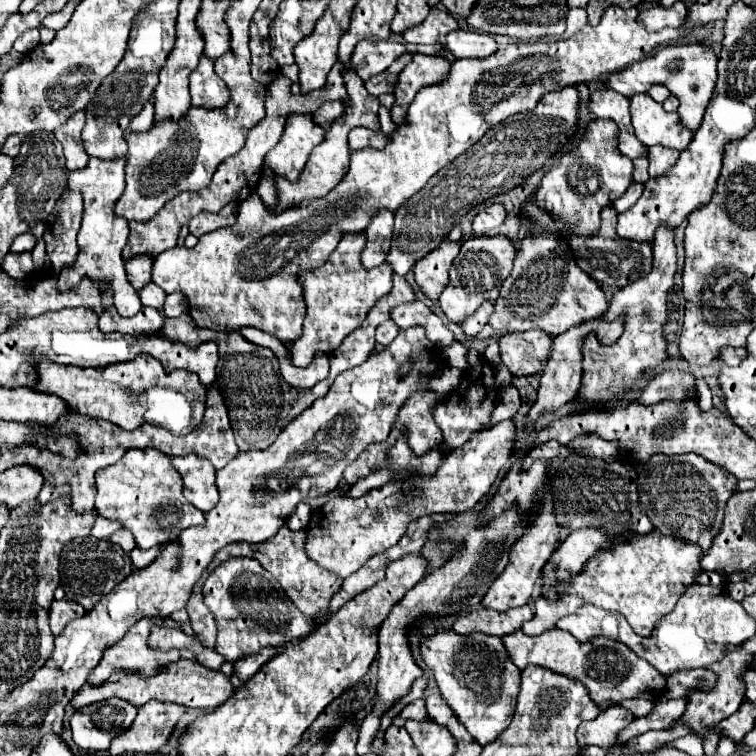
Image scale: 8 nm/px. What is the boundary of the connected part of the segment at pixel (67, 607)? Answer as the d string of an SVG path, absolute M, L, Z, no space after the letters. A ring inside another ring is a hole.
M53 601L53 607L49 609L49 619L51 619L51 631L53 635L59 635L65 625L77 617L81 617L85 613L83 605L75 603L75 601Z

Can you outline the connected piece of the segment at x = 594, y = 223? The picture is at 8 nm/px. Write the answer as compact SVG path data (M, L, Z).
M611 119L593 121L579 147L573 149L575 147L569 144L567 151L560 155L559 161L541 179L541 185L533 195L535 203L547 211L553 221L565 223L565 231L577 235L595 235L601 225L601 209L613 205L613 201L617 201L631 185L633 163L631 159L625 159L621 151L617 151L617 135L619 129Z

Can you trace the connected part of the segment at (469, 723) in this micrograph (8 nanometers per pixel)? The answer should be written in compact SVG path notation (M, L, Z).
M441 631L421 637L419 649L425 665L435 675L441 695L465 729L481 745L493 741L493 737L497 737L511 723L521 673L517 667L513 667L513 663L509 663L501 639L485 633L457 635L455 631Z

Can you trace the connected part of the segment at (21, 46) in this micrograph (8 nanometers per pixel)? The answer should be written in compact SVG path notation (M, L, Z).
M32 28L20 35L14 42L14 49L27 54L32 51L40 42L40 34L37 28Z

